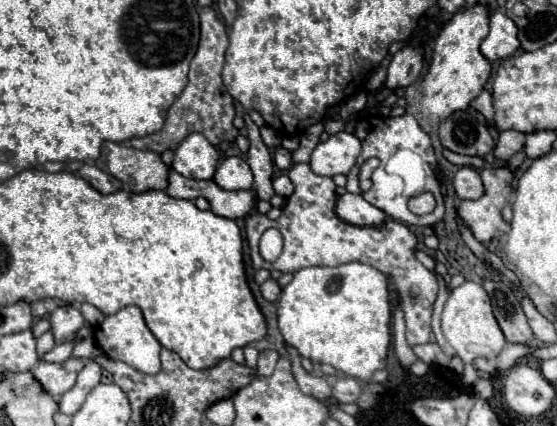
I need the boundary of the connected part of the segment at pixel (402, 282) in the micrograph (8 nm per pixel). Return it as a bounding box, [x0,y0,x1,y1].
[246,164,438,346]

